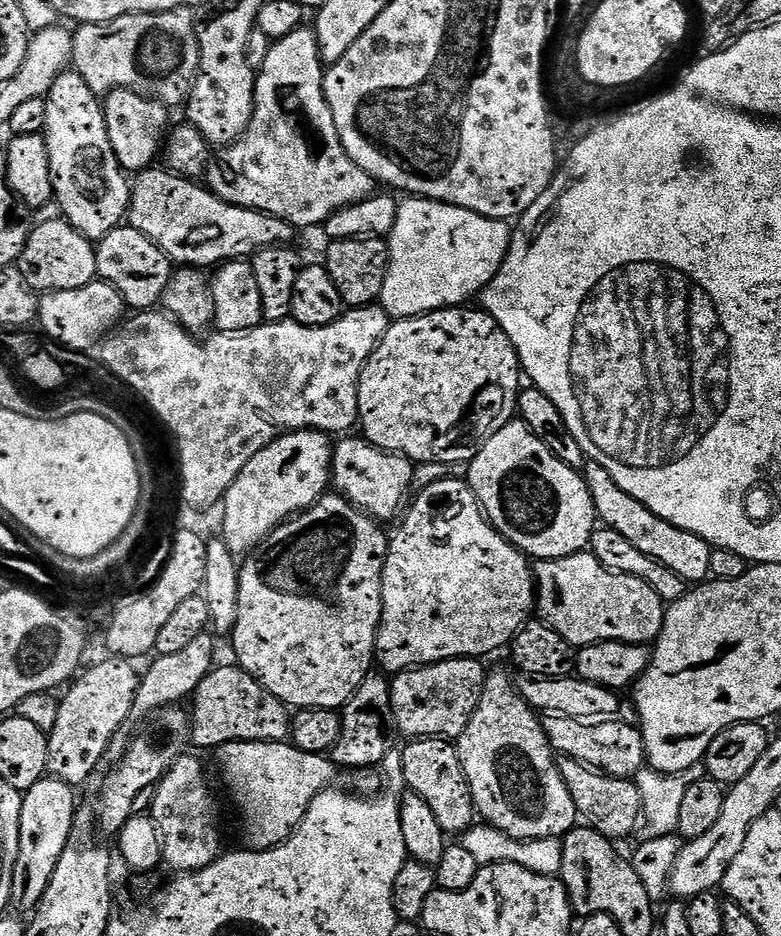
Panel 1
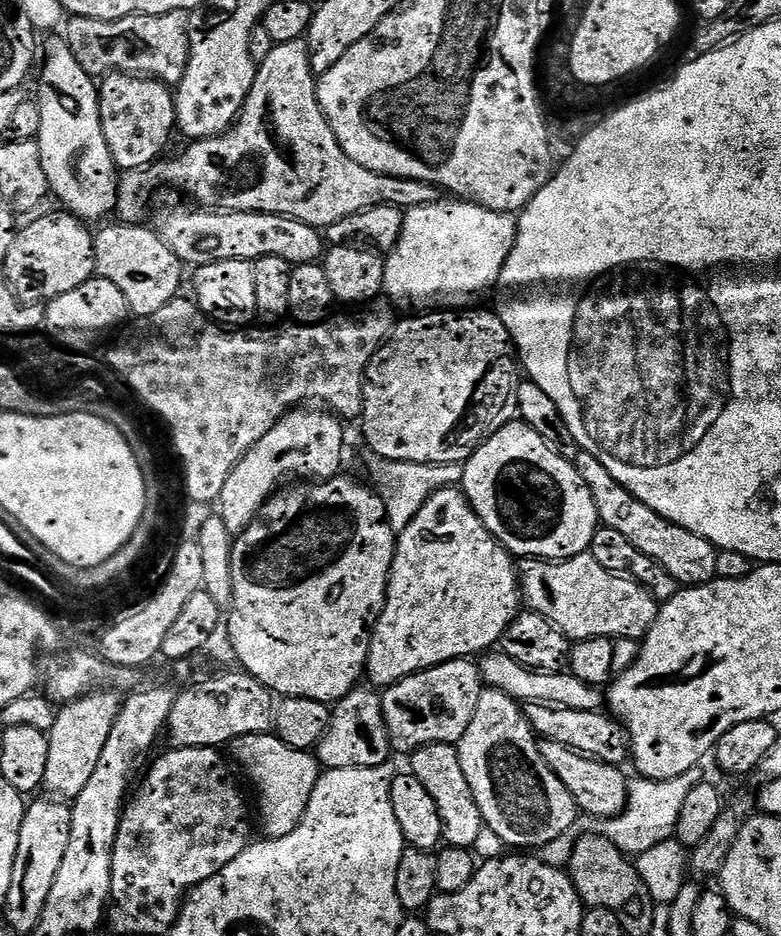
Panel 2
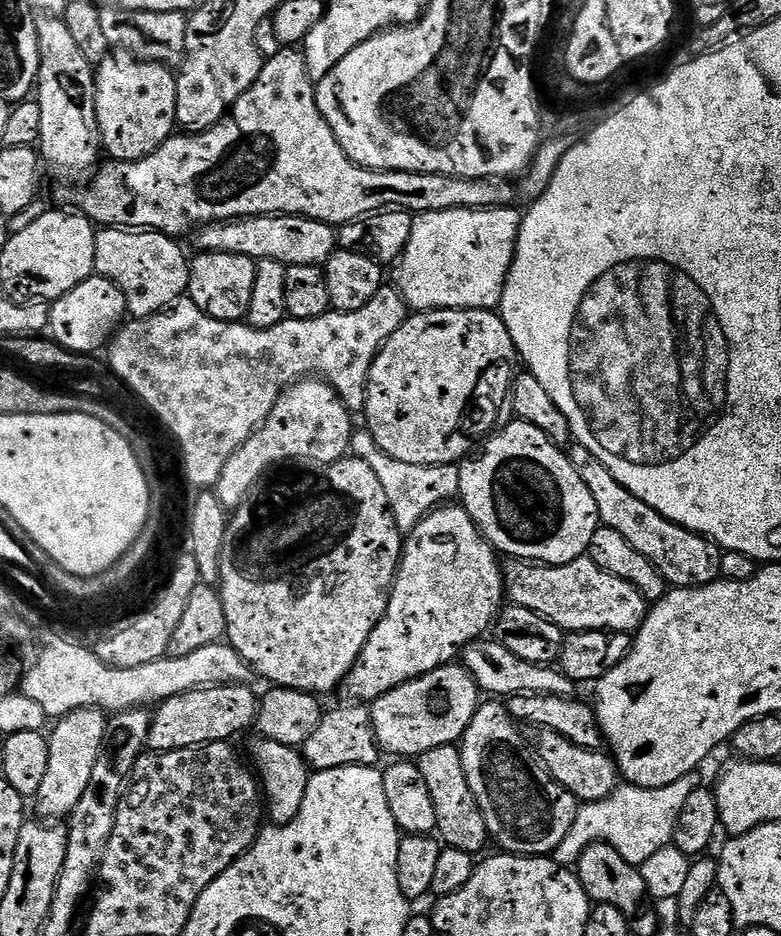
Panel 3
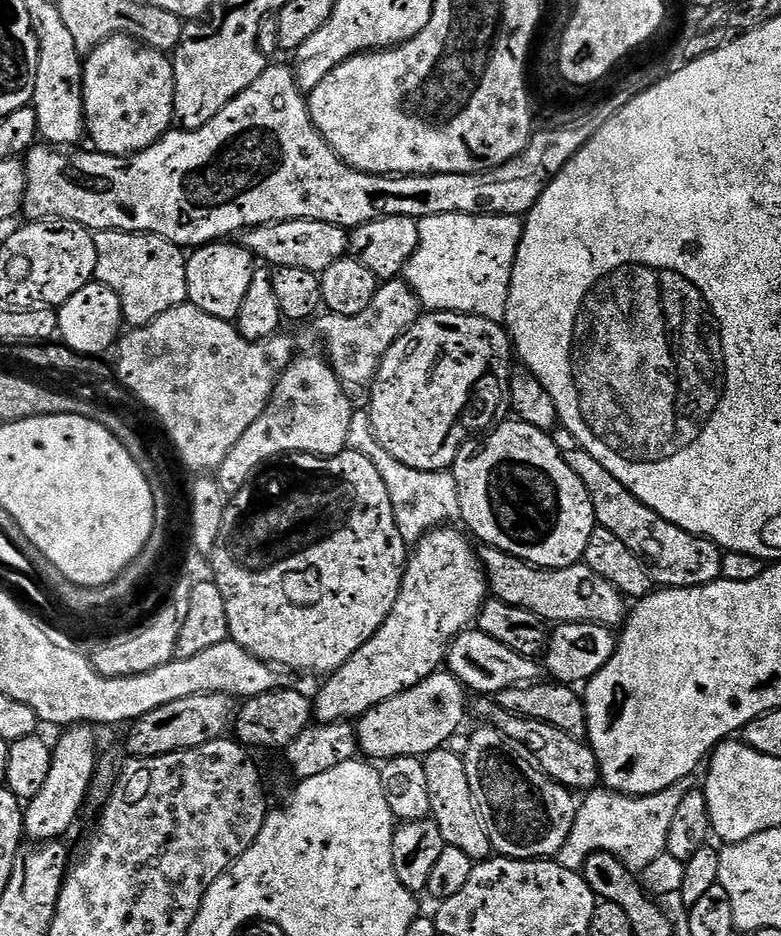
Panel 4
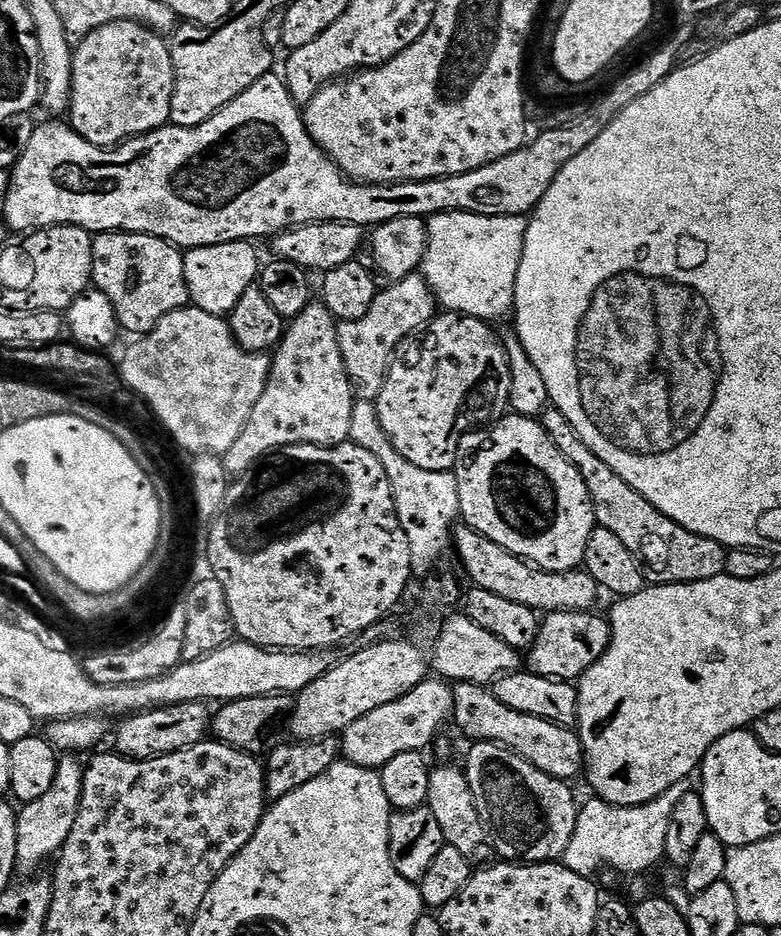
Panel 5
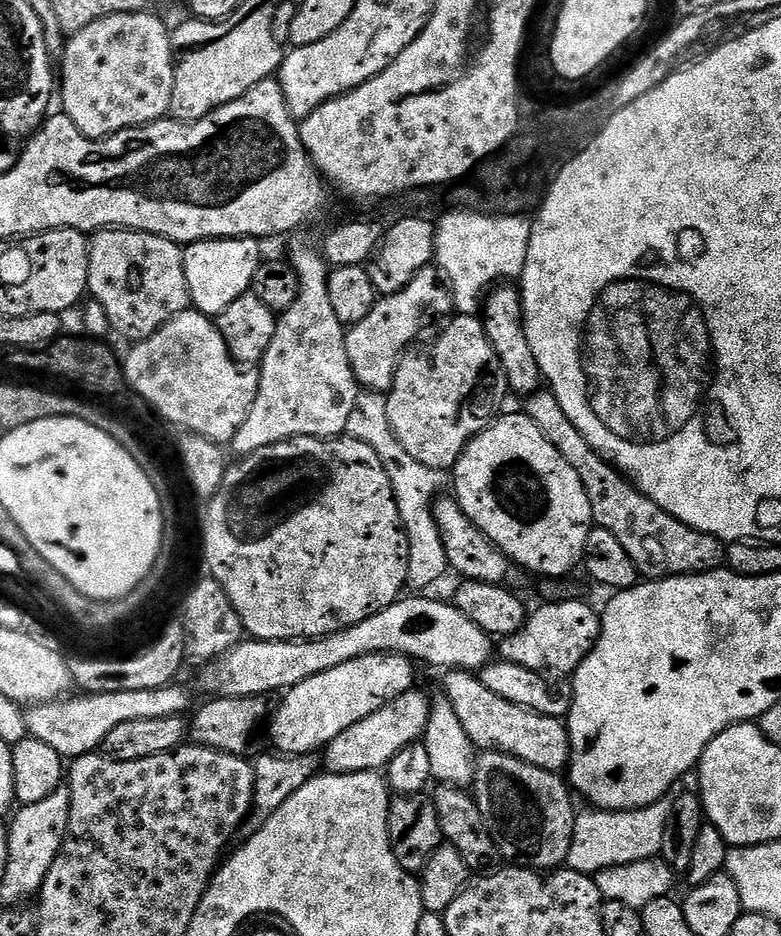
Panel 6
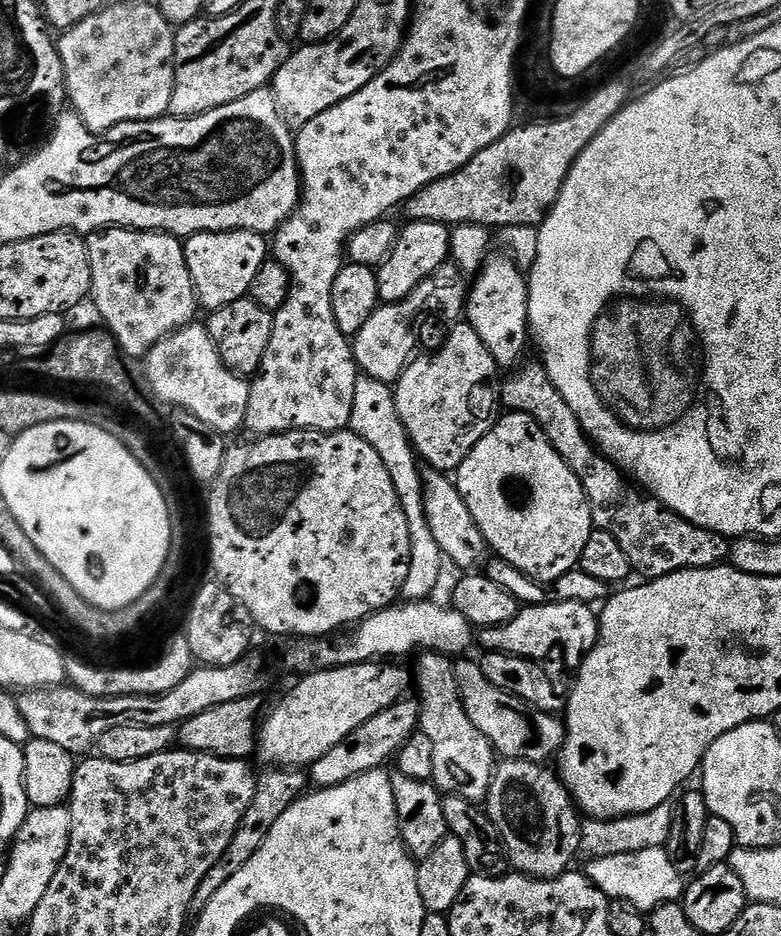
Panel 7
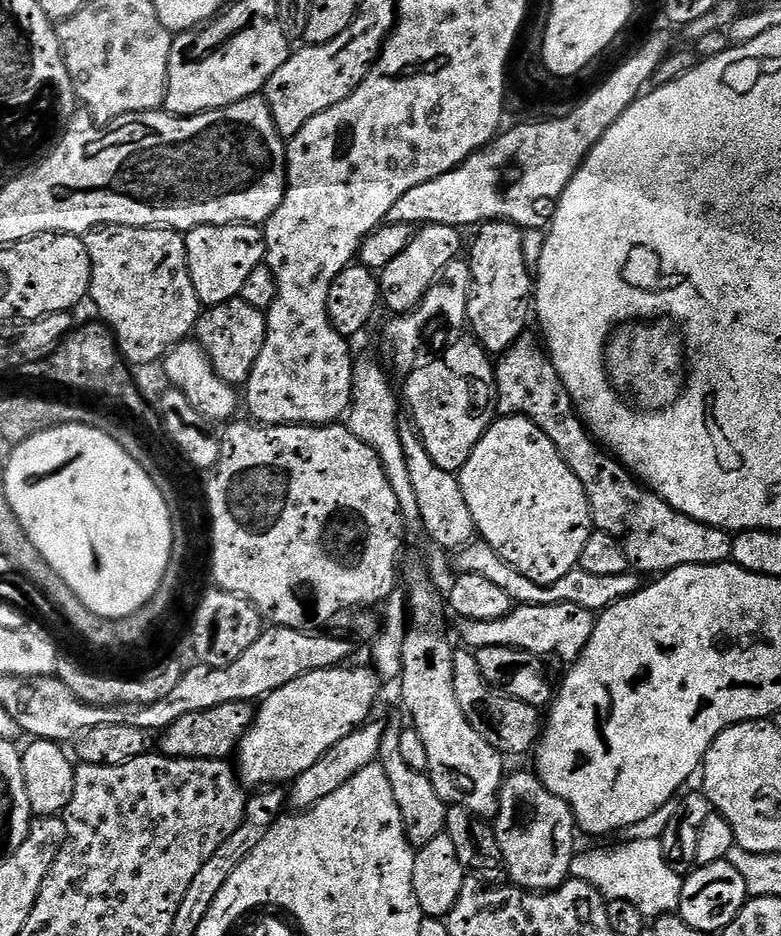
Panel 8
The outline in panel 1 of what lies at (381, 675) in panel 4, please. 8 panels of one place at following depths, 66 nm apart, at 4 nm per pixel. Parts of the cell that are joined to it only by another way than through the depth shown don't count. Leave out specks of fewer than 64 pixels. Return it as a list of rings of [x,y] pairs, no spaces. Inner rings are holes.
[[[439,480],[430,486],[420,488],[410,507],[403,515],[404,525],[391,533],[388,541],[388,557],[382,570],[382,618],[376,635],[376,660],[385,673],[407,672],[409,668],[422,668],[425,664],[437,664],[443,660],[485,658],[499,648],[507,649],[512,639],[533,619],[536,606],[536,577],[529,557],[511,544],[501,532],[485,518],[478,498],[472,492],[467,480]]]

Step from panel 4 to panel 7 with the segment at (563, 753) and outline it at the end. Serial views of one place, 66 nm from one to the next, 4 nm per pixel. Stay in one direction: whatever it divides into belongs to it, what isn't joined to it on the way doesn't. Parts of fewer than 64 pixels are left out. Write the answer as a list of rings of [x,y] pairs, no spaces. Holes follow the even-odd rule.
[[[468,658],[457,659],[454,667],[456,669],[456,686],[462,706],[466,710],[466,718],[470,718],[470,722],[491,742],[492,751],[501,757],[547,765],[549,763],[548,759],[551,756],[553,759],[563,747],[564,733],[566,731],[565,725],[561,721],[559,724],[556,721],[559,719],[553,713],[532,708],[525,700],[519,700],[517,696],[511,696],[502,690],[498,690],[498,686],[490,686],[490,682],[486,682],[486,674],[482,674],[479,663],[475,659],[464,659]]]

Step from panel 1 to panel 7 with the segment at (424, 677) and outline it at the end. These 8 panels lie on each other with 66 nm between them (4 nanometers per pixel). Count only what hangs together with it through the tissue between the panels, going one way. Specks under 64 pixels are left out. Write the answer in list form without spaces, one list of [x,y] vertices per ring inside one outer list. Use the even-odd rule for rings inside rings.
[[[401,698],[391,708],[382,710],[370,718],[370,722],[362,722],[358,730],[351,732],[334,750],[326,750],[322,758],[318,758],[310,766],[310,780],[317,789],[333,788],[355,776],[367,772],[375,772],[385,767],[384,763],[391,761],[400,748],[417,731],[420,723],[420,705],[415,699]]]

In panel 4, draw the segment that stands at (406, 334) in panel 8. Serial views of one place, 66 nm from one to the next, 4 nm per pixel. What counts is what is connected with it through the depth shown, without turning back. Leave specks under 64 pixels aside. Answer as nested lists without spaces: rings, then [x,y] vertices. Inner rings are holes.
[[[397,278],[385,280],[377,287],[374,302],[370,302],[370,306],[362,310],[362,314],[353,316],[324,314],[315,321],[315,324],[317,323],[316,328],[324,339],[323,351],[326,353],[326,359],[336,372],[340,383],[345,386],[351,384],[368,386],[375,380],[386,350],[390,350],[390,346],[394,346],[394,342],[402,334],[406,334],[406,330],[410,330],[410,326],[414,326],[414,322],[419,320],[421,315],[420,299],[407,282]]]

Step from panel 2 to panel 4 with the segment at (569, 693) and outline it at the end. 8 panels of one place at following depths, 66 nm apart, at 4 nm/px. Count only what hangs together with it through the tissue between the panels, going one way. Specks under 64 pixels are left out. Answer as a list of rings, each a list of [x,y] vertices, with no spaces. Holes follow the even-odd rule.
[[[469,630],[459,636],[446,657],[447,671],[457,676],[469,693],[480,692],[476,694],[488,698],[507,688],[516,688],[519,684],[537,683],[541,679],[542,668],[536,664],[539,663],[533,657],[518,654],[510,650],[510,646],[502,646],[502,642],[490,638],[490,634],[482,634],[478,630]]]

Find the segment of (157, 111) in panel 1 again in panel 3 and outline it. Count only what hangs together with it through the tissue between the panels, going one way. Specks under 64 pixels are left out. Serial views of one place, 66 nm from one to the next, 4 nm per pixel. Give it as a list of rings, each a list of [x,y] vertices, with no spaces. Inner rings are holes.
[[[113,51],[95,65],[96,117],[103,151],[114,160],[141,160],[177,131],[176,77],[167,64],[139,60],[131,52]]]

